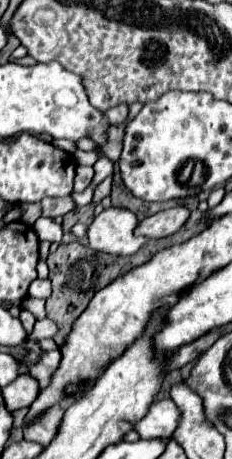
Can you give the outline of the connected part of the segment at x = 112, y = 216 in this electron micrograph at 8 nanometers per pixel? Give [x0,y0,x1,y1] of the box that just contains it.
[86,207,148,255]

